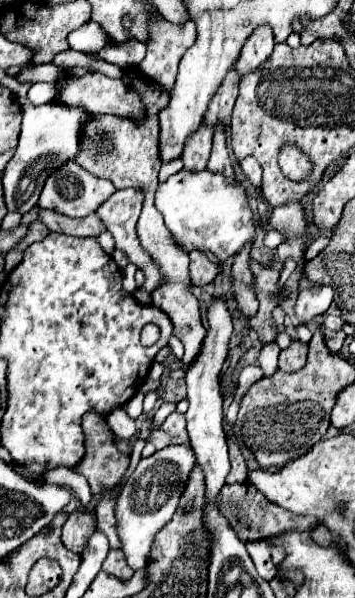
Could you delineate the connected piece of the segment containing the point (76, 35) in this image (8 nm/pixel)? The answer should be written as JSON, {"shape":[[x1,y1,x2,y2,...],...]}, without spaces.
{"shape":[[89,21,89,23,81,25,79,29,71,31,67,37,67,43,69,43,69,49,73,49,73,51,97,53,99,49,103,49,107,45,107,35,97,23]]}

